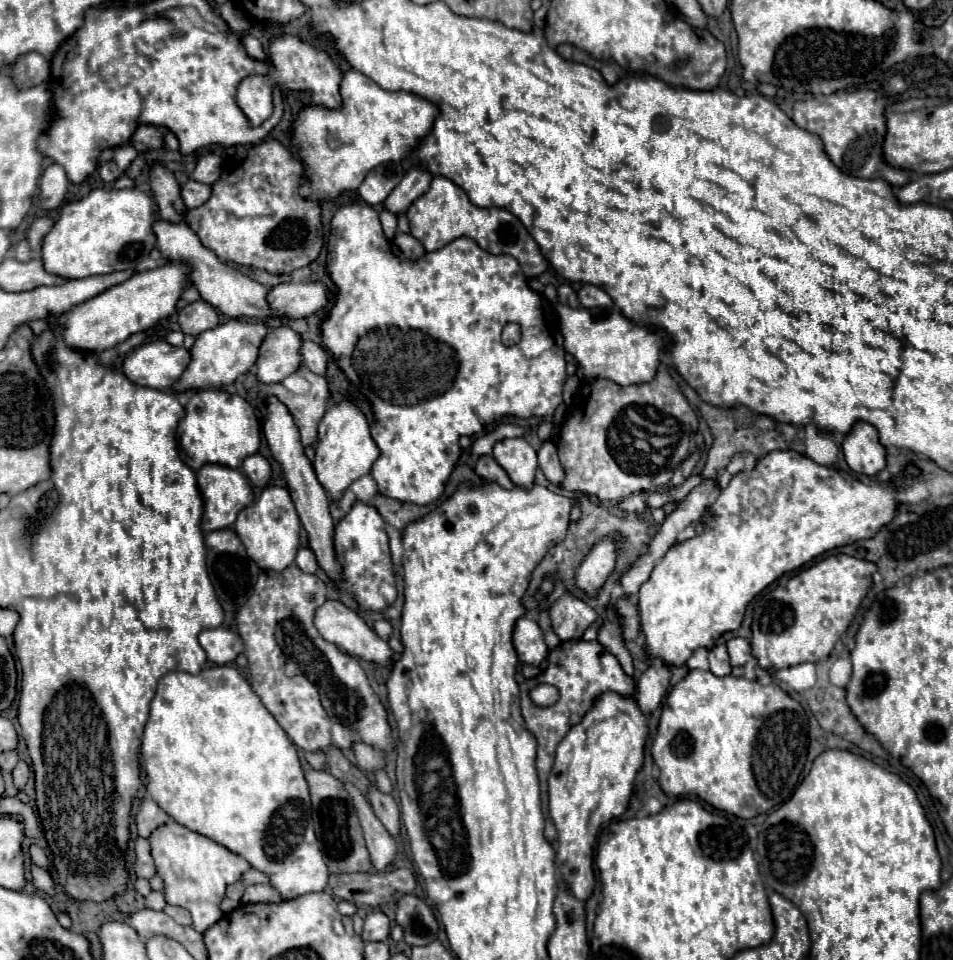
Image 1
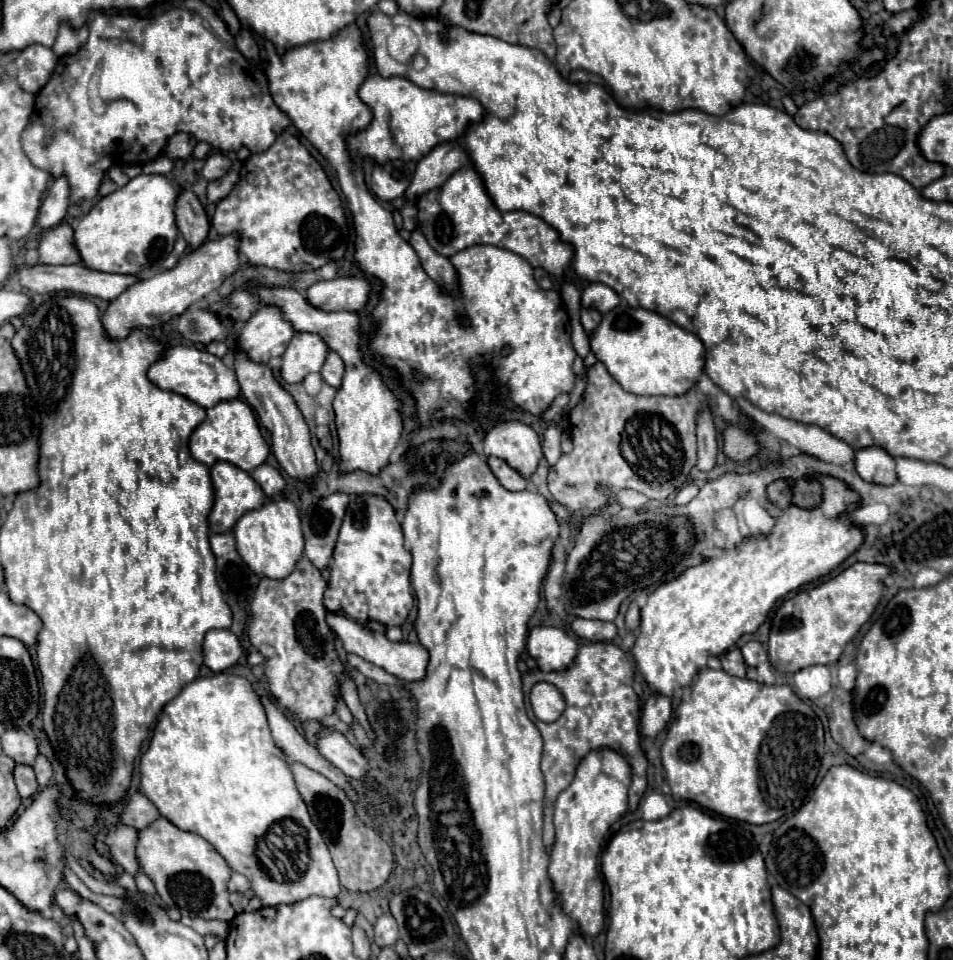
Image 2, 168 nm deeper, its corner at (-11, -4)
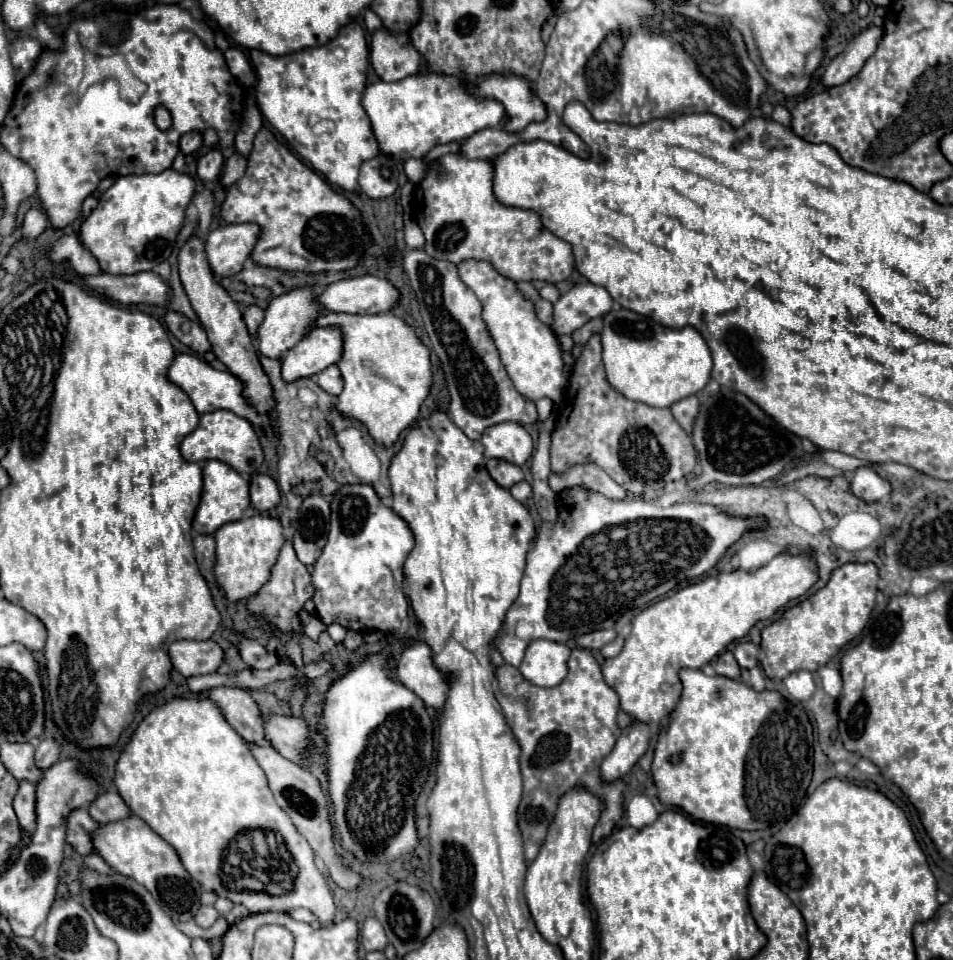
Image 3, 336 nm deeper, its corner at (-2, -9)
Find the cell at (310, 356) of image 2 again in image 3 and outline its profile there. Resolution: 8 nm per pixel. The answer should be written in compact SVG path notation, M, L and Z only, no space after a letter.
M336 325L314 327L282 357L284 381L318 375L342 359L342 331Z

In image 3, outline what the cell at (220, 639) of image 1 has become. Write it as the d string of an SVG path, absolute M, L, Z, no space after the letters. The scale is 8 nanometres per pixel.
M174 641L168 649L174 671L184 677L214 673L222 663L222 649L214 641Z

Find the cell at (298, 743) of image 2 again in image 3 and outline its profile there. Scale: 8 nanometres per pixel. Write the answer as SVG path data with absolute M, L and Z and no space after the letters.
M212 687L206 695L218 705L224 719L232 725L232 729L244 737L248 743L256 745L270 745L264 739L264 721L256 701L240 687Z

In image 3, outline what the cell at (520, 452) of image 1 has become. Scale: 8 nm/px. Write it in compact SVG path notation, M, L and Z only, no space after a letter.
M498 423L482 433L484 457L496 457L514 465L524 465L534 449L530 433L518 423Z

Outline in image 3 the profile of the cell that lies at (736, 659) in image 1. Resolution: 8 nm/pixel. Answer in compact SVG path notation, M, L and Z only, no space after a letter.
M738 643L734 649L734 657L736 657L738 665L744 669L752 669L758 665L756 655L758 655L758 647L754 643Z

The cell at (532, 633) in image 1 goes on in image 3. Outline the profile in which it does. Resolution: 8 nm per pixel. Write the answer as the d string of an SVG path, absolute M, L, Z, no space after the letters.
M536 639L528 645L518 671L538 687L554 687L568 673L570 647L548 639Z

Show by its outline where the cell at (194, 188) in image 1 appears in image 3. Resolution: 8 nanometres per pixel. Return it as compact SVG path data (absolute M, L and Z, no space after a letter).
M234 153L230 159L226 159L224 173L222 173L222 183L226 187L236 183L242 177L242 173L246 171L246 163L248 163L248 159L244 155L240 155L240 153Z

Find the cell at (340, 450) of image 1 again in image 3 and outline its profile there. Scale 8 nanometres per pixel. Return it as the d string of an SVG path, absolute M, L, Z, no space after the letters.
M324 313L316 327L338 325L344 335L344 355L338 363L344 391L338 395L338 411L362 421L380 445L392 445L420 413L420 405L430 393L432 363L430 349L420 341L416 329L394 313L348 315Z

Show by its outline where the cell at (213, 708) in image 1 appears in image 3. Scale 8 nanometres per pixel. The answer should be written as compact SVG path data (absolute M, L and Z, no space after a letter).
M208 697L174 699L154 707L124 745L116 763L114 785L130 811L144 819L152 831L176 849L184 869L204 891L214 891L218 897L242 903L250 913L306 907L322 925L334 923L336 905L328 893L324 875L318 873L314 865L314 853L308 841L296 831L290 817L276 805L268 789L266 775L248 751L246 741L230 729L220 709Z

